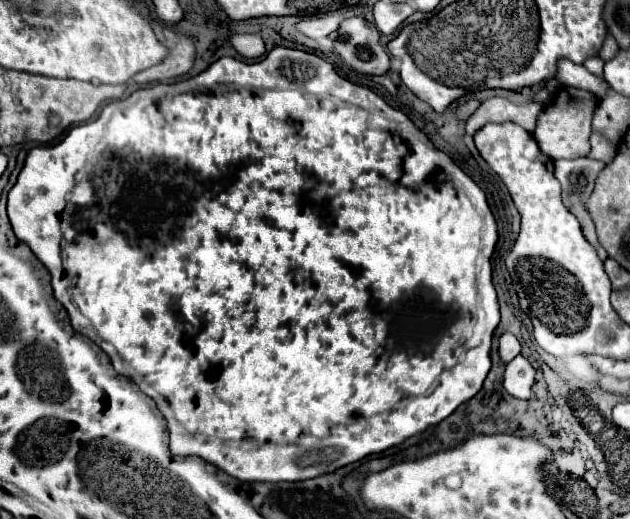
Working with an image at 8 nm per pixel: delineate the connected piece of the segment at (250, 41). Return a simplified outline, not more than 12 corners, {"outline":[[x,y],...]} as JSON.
{"outline":[[233,35],[231,43],[247,59],[261,57],[265,43],[259,35]]}

